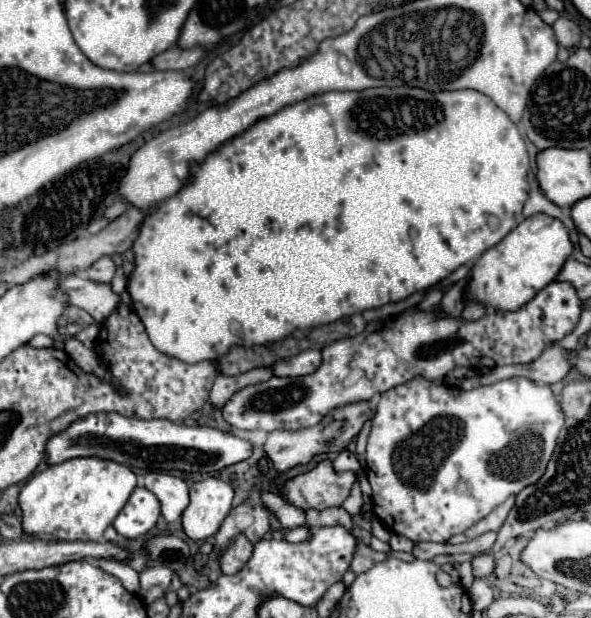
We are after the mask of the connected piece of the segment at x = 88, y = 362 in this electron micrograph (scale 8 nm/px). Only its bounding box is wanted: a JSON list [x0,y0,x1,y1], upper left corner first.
[65,338,111,380]

